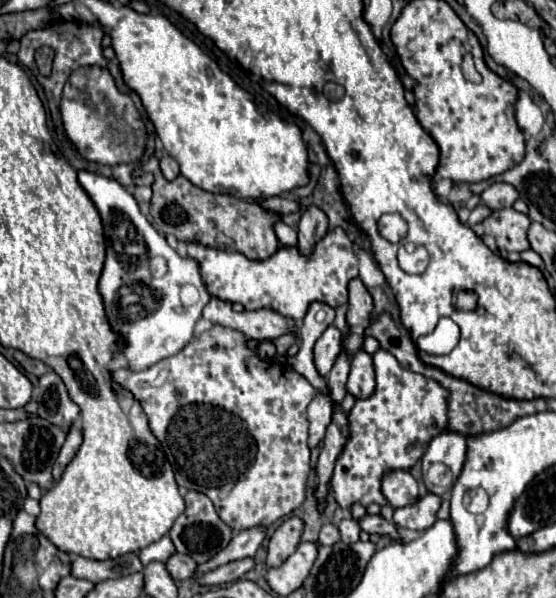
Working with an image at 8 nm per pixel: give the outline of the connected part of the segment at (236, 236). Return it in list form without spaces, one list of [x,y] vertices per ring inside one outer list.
[[[152,157],[148,161],[148,171],[154,173],[152,183],[152,225],[162,233],[172,233],[178,241],[198,241],[208,247],[216,247],[218,233],[230,237],[234,241],[236,251],[244,253],[248,259],[268,259],[278,249],[278,237],[274,233],[274,217],[264,211],[256,201],[244,201],[230,195],[208,193],[188,179],[178,177],[176,181],[168,181],[162,177],[158,169],[158,159]]]

